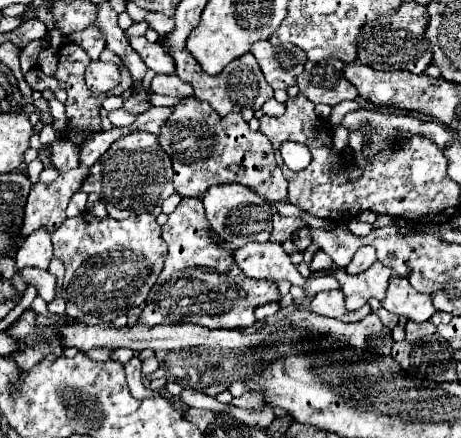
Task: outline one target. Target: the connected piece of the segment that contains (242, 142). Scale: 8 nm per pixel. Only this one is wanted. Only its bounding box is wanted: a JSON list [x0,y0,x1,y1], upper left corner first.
[160,97,288,205]

